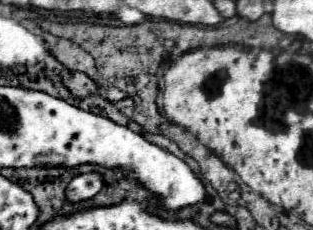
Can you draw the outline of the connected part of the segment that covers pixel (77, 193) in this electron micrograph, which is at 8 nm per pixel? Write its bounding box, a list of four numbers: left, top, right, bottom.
[66,173,102,203]

